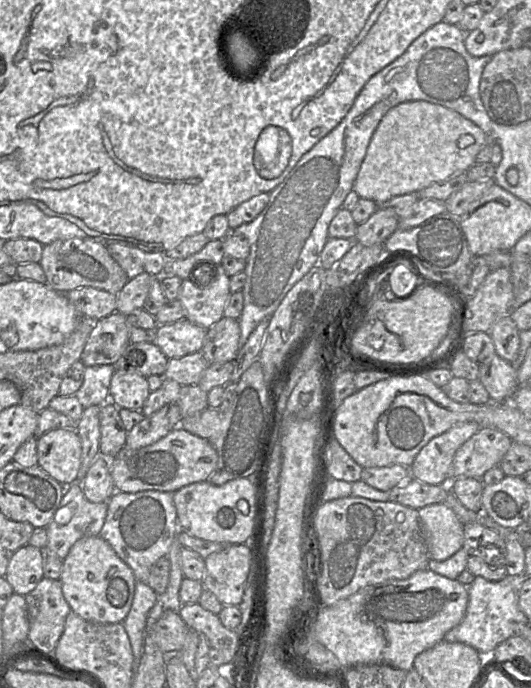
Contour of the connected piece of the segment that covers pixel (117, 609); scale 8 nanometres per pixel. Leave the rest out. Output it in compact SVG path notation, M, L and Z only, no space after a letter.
M99 535L83 537L70 548L63 559L60 581L72 611L94 623L122 623L131 608L136 585L133 570Z

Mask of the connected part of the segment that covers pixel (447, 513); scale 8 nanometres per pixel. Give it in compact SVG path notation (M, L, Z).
M445 502L420 508L418 515L431 560L444 561L463 547L464 523Z

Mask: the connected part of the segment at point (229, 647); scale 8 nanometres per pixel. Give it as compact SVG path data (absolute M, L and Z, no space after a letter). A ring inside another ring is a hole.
M199 602L183 604L178 611L190 629L203 633L209 643L209 665L233 662L239 636L235 630L226 628L218 615L203 608Z

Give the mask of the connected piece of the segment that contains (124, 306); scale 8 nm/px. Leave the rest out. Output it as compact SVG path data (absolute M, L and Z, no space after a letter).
M141 273L127 281L116 294L116 312L130 315L143 308L149 288L156 276Z

